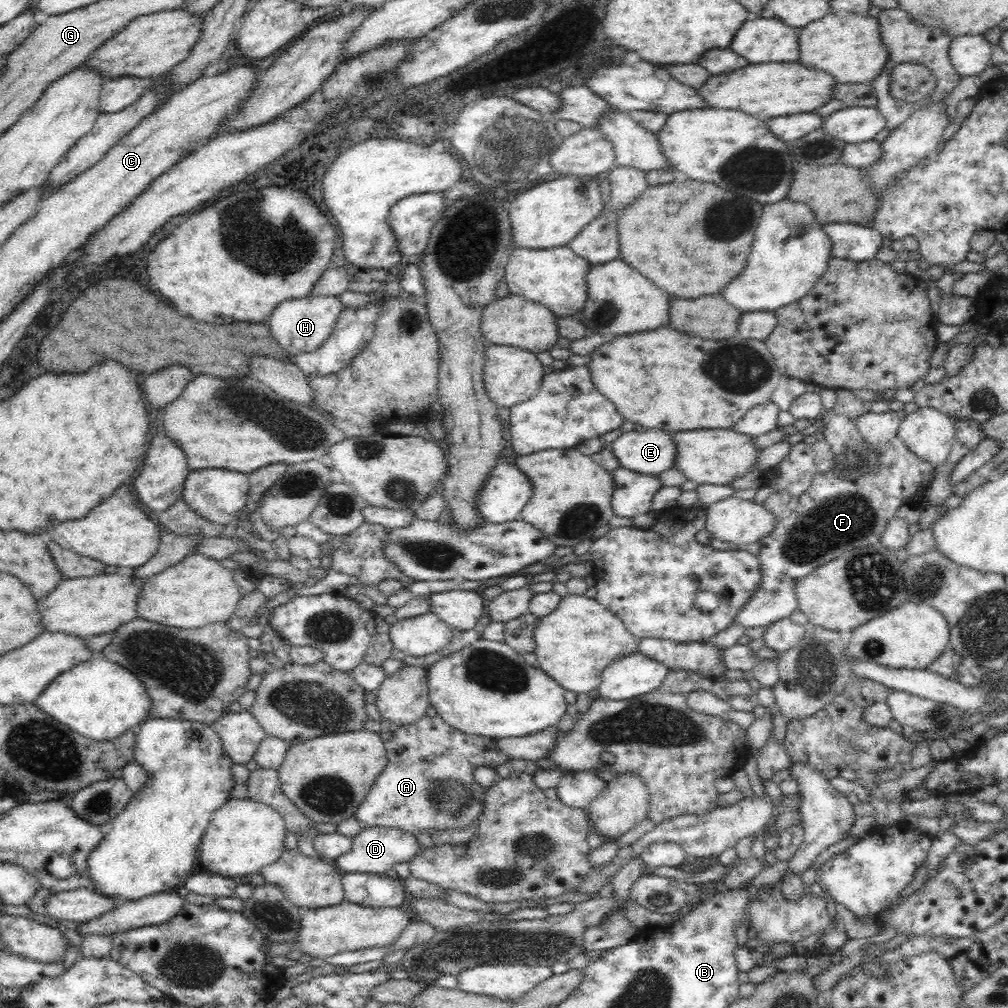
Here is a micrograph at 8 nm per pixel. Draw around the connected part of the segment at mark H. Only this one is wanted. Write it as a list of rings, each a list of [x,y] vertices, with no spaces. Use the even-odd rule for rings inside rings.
[[[308,294],[299,299],[280,302],[272,309],[266,323],[272,338],[288,354],[300,355],[316,350],[330,336],[333,324],[341,313],[344,305],[338,295],[318,296]]]

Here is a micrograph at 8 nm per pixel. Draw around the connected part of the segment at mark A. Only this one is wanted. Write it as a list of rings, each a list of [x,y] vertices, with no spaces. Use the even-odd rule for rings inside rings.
[[[441,716],[422,718],[410,724],[393,728],[393,736],[385,742],[386,759],[384,770],[376,777],[354,817],[364,827],[396,827],[416,836],[426,831],[430,836],[447,828],[464,828],[471,825],[484,810],[486,787],[474,781],[473,772],[477,767],[496,768],[508,764],[512,759],[496,749],[494,738],[460,732],[446,724]]]

